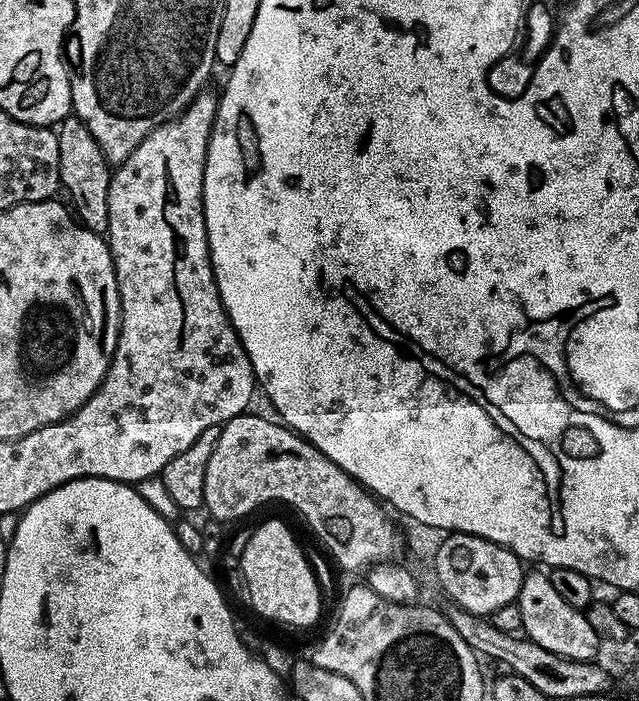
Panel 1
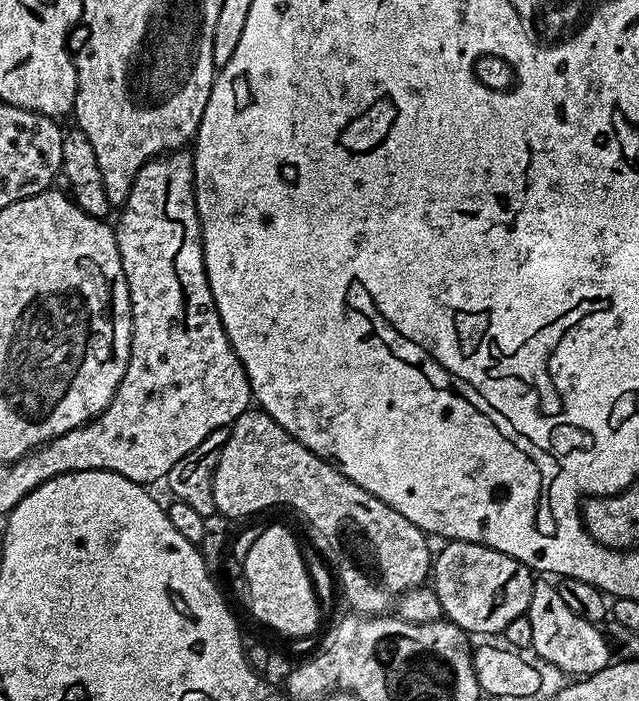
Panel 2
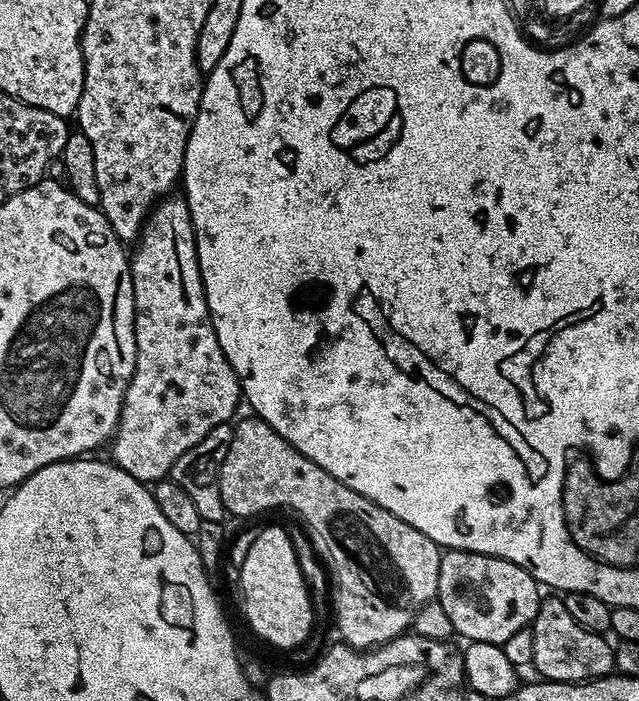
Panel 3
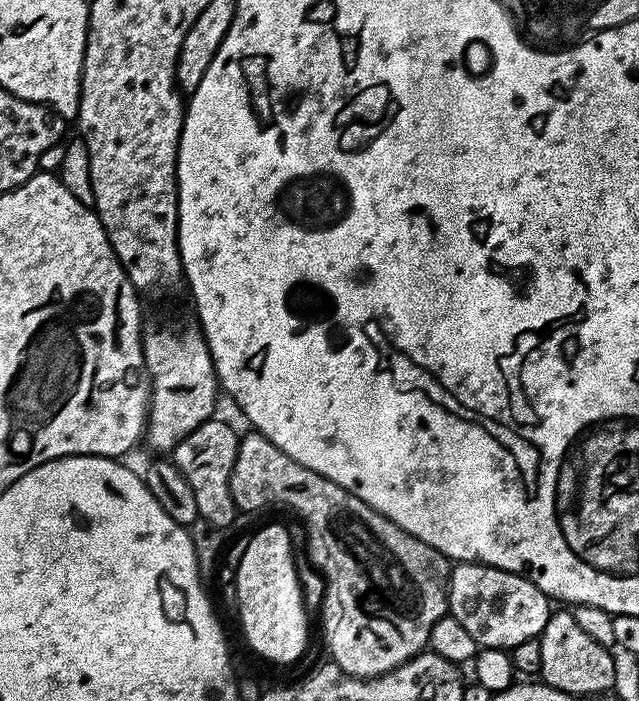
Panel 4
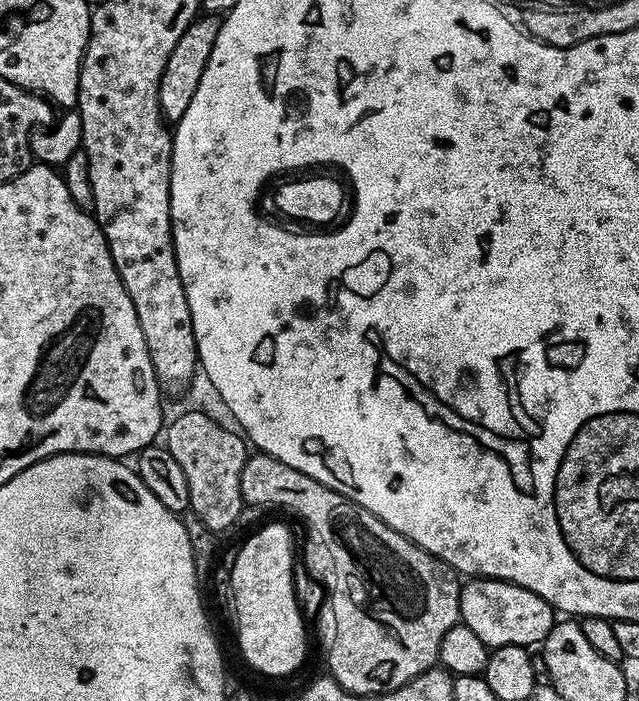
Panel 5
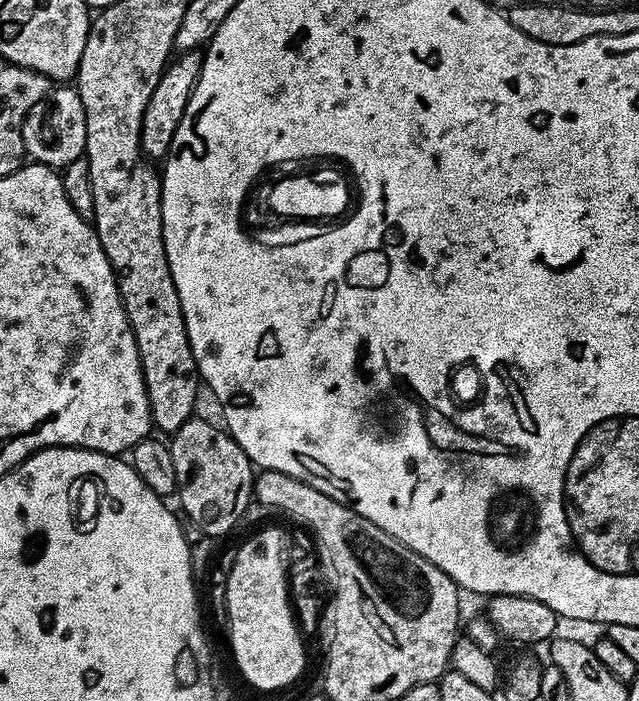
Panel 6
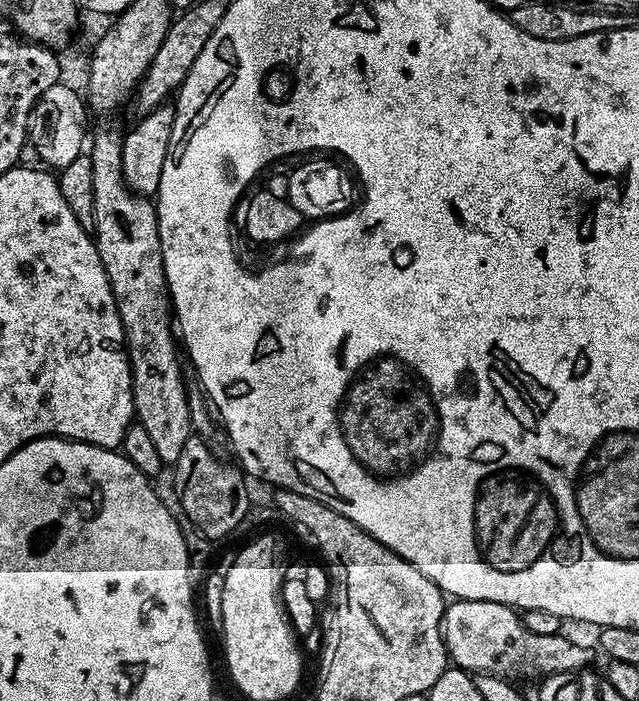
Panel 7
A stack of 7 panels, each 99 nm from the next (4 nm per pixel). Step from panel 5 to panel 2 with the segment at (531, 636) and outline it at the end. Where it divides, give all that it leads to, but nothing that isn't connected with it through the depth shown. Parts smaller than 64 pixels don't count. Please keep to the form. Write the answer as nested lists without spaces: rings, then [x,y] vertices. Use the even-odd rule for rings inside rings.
[[[465,540],[447,541],[444,548],[435,553],[433,566],[430,570],[431,585],[438,594],[442,604],[444,616],[465,632],[474,635],[502,634],[506,626],[519,616],[525,615],[530,606],[530,594],[534,583],[534,573],[531,568],[520,564],[510,554],[502,554],[498,550],[486,547],[484,544],[470,543]]]

